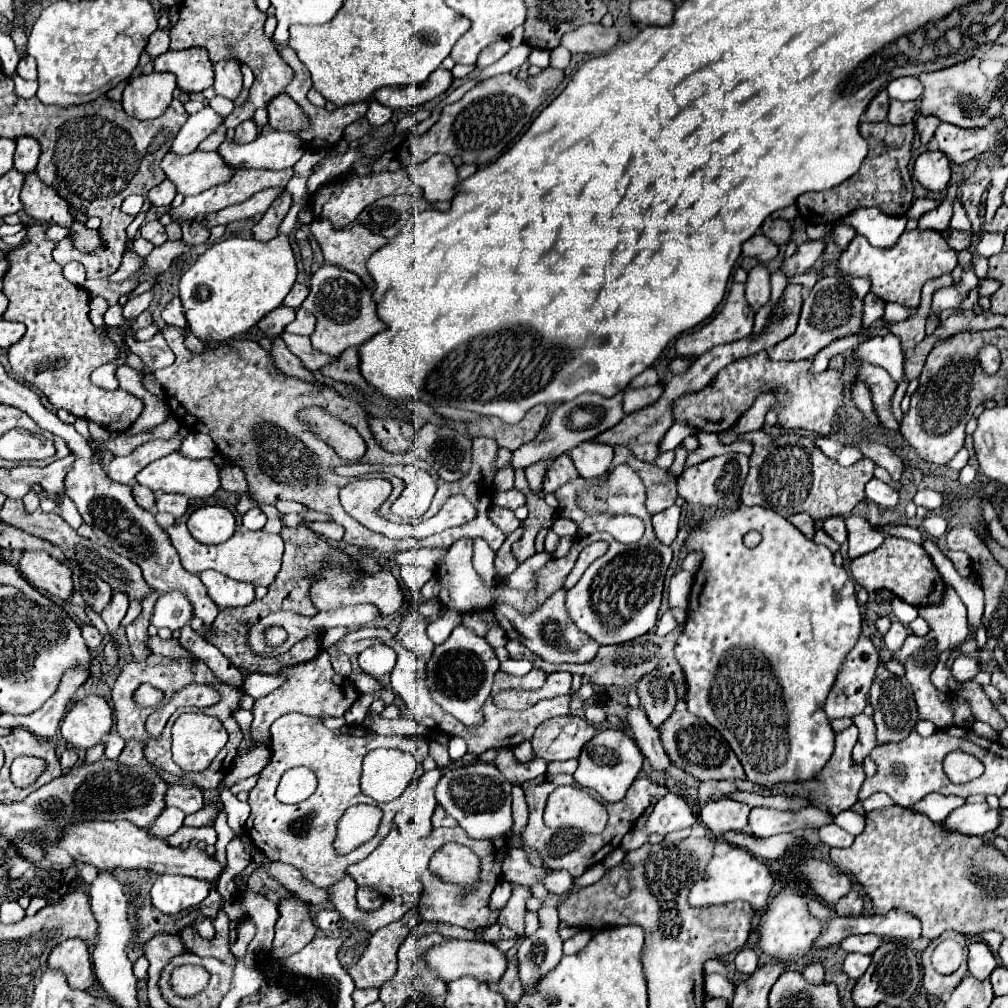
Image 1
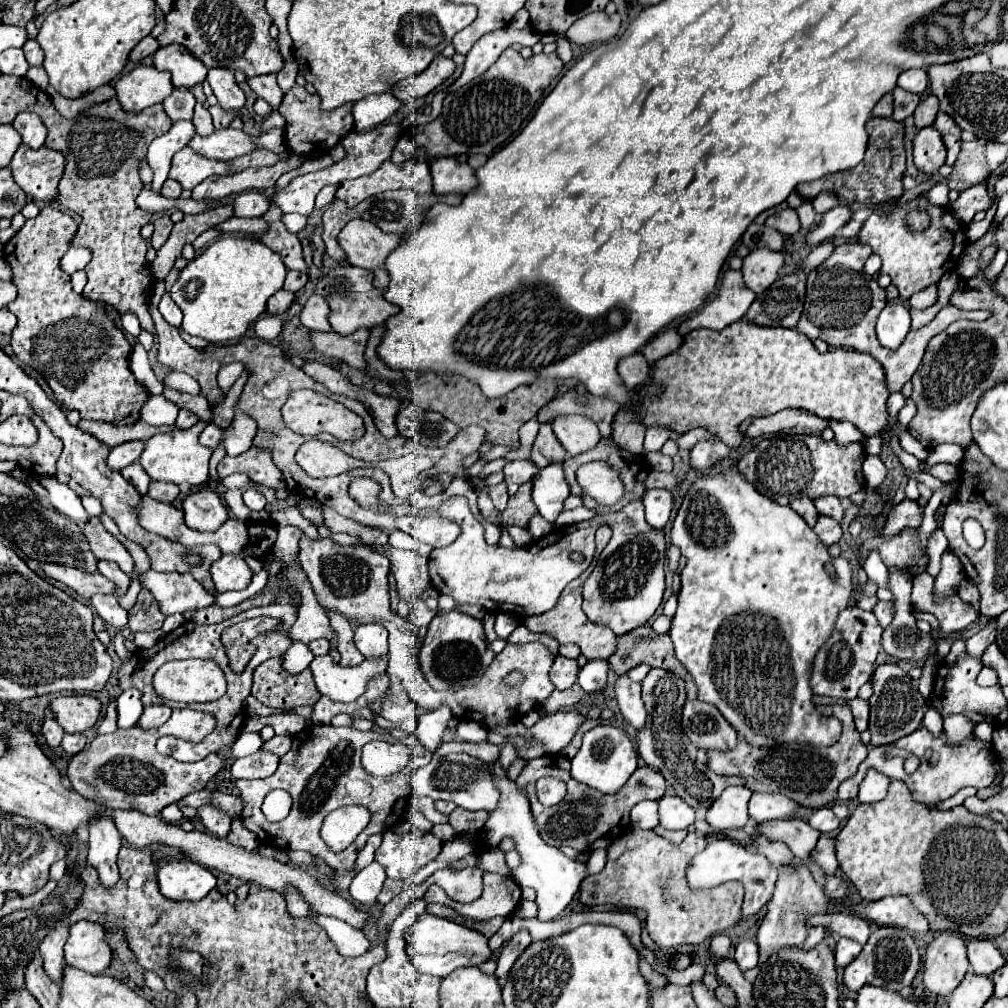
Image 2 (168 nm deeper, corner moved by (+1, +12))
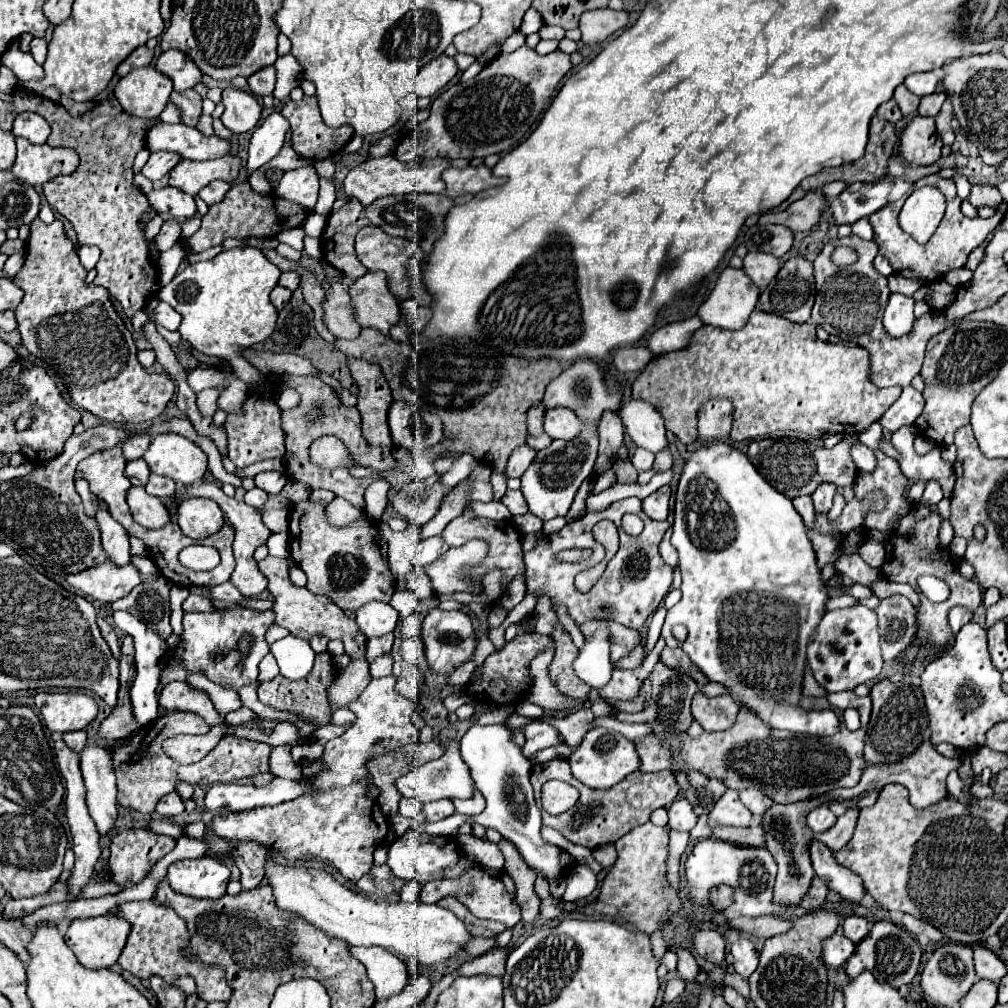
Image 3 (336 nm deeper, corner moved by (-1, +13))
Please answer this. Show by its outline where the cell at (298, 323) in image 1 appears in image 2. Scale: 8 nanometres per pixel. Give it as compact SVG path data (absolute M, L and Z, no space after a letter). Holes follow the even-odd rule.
M312 295L304 309L300 311L300 321L306 325L310 331L326 331L332 333L332 325L328 321L328 301L322 295Z

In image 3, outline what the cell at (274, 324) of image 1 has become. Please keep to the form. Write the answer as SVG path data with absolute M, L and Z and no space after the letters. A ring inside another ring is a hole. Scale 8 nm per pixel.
M276 286L276 288L272 290L272 294L270 294L270 300L272 300L272 304L274 304L276 310L282 310L282 308L286 306L286 302L290 300L290 296L292 296L290 290L286 290L286 288L282 288L282 286Z

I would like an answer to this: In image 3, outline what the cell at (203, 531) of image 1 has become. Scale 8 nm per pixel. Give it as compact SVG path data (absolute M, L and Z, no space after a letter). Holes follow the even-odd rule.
M186 498L178 506L180 530L196 540L216 534L224 524L224 512L210 498Z

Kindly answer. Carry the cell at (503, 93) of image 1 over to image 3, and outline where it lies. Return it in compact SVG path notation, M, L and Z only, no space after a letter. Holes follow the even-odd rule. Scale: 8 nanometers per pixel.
M528 46L510 54L502 52L476 78L442 92L430 106L430 118L406 134L394 156L400 162L410 162L418 156L484 158L488 154L506 154L532 132L544 112L544 104L570 68L570 56L562 50L546 56L540 56Z

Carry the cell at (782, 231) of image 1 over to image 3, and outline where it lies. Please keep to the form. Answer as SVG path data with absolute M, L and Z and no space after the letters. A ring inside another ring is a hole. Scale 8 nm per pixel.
M820 190L808 192L804 198L792 202L786 210L776 214L764 214L762 220L766 224L782 224L790 228L792 232L808 232L816 226L818 216L822 210L826 210L826 200Z

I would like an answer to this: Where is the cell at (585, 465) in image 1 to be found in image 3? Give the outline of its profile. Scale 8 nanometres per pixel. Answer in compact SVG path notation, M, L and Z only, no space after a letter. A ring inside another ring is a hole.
M552 408L544 416L544 430L554 440L574 440L586 426L588 422L570 408Z

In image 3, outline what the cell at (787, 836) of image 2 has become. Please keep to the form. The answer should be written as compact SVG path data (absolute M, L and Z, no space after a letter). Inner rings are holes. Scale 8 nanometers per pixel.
M816 838L810 842L810 856L812 856L812 866L816 870L816 876L822 876L822 880L826 880L830 890L838 892L842 898L850 902L858 902L866 894L862 880L856 878L854 872L840 866L834 854Z

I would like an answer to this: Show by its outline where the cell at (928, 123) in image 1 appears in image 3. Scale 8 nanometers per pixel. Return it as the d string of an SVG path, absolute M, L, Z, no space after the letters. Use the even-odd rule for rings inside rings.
M936 92L936 94L930 94L930 96L924 96L920 100L920 106L918 106L918 114L920 116L936 116L940 112L940 106L944 104L946 100L946 94L944 92Z

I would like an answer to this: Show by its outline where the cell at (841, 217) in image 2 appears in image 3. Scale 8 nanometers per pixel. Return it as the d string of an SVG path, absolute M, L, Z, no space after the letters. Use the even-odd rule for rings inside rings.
M886 176L874 184L860 184L860 190L844 190L836 200L830 202L832 218L840 224L854 224L860 218L868 218L888 202L892 190L892 176Z

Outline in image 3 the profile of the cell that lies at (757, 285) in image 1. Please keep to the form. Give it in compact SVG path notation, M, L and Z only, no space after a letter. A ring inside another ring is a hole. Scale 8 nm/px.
M748 252L744 256L744 272L760 290L764 290L774 280L780 266L782 260L768 252Z

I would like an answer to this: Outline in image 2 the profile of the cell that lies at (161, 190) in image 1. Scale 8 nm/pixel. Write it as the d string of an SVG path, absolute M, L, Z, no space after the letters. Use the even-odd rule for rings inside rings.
M168 179L168 181L162 185L160 193L162 193L164 197L168 197L168 199L178 199L180 193L182 193L182 187L180 187L180 183L176 183L174 179Z

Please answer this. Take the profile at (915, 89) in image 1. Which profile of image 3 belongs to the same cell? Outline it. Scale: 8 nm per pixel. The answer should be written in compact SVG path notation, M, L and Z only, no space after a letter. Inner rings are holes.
M920 72L920 74L910 74L904 80L904 86L908 86L912 90L912 94L916 96L928 96L936 90L938 78L934 72Z

